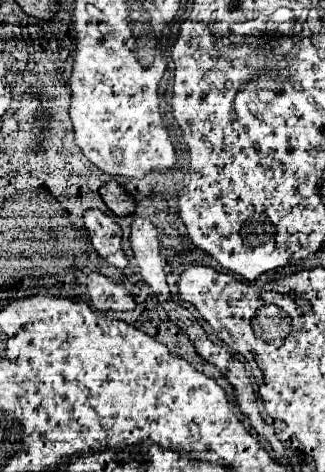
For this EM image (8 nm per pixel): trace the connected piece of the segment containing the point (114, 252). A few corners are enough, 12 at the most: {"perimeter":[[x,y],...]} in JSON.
{"perimeter":[[88,209],[82,221],[98,255],[126,267],[122,229],[102,211]]}

